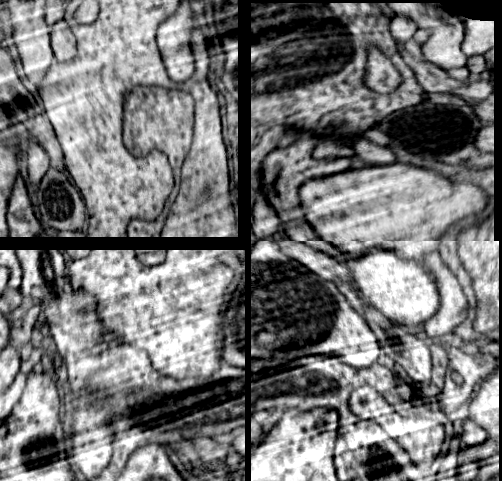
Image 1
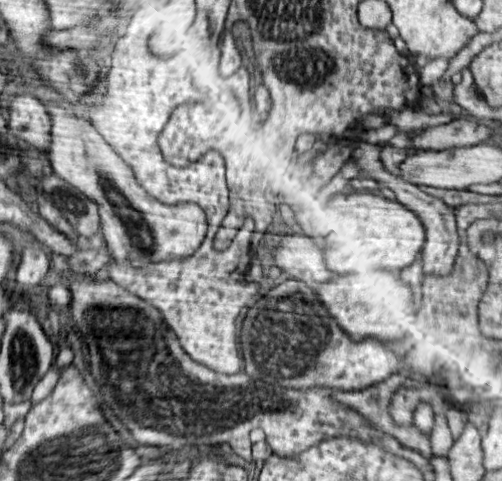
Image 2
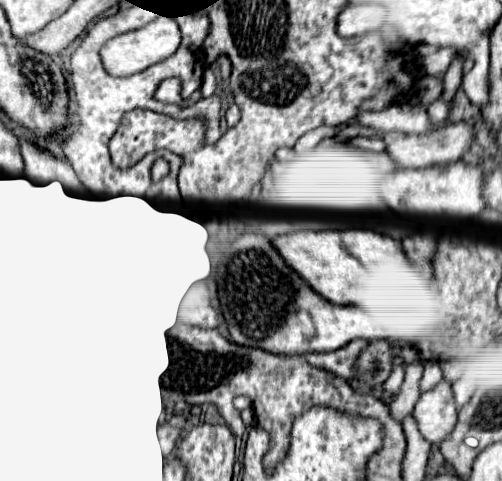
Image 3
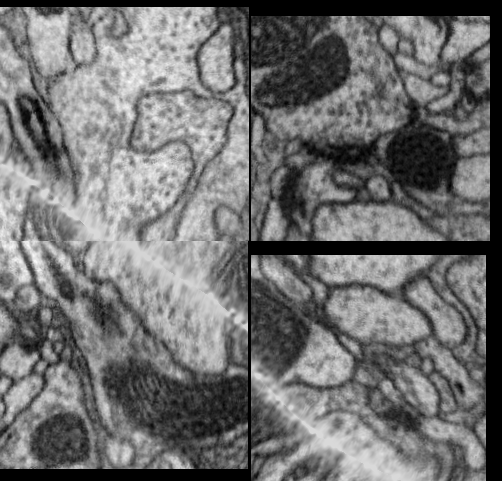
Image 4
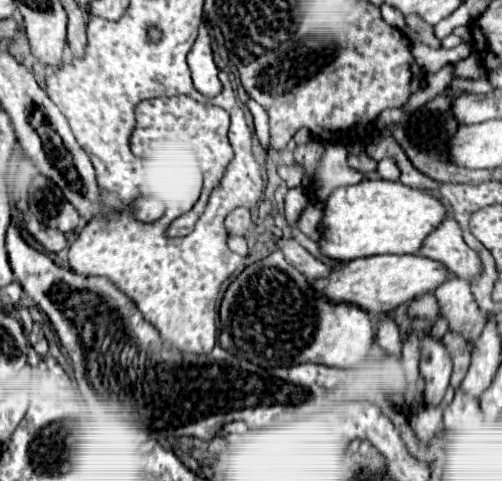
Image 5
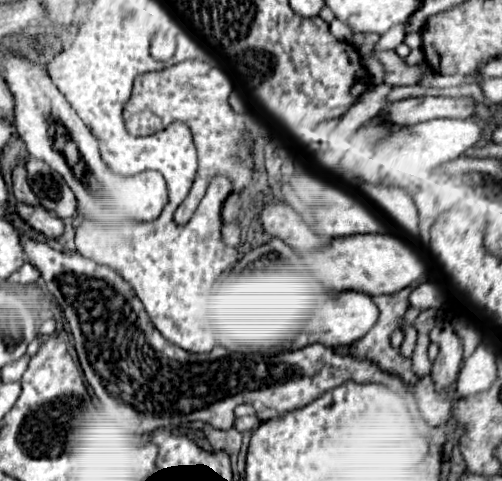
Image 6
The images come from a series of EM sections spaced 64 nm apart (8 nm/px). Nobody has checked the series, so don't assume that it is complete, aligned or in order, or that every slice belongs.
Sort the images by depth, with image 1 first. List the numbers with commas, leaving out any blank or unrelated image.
1, 4, 5, 6, 2, 3

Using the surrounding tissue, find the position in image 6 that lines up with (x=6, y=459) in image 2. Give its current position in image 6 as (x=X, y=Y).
(x=3, y=422)

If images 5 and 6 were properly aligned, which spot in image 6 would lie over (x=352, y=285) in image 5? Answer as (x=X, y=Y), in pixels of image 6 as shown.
(x=356, y=265)

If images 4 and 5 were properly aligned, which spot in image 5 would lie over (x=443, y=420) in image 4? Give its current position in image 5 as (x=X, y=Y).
(x=450, y=394)

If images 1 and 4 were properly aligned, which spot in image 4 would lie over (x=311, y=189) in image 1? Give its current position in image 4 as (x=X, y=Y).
(x=329, y=214)

